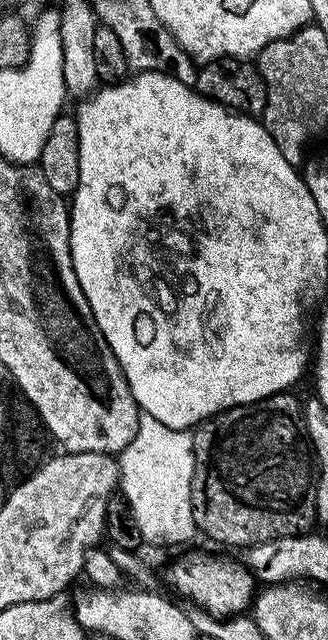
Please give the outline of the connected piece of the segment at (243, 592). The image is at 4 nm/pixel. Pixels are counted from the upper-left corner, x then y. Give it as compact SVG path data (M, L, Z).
M191 552L188 556L177 557L167 568L167 584L176 592L176 597L184 596L195 603L196 609L218 618L246 613L252 607L257 592L257 581L246 564L238 559L235 561L226 560L223 556L206 556L203 552Z

